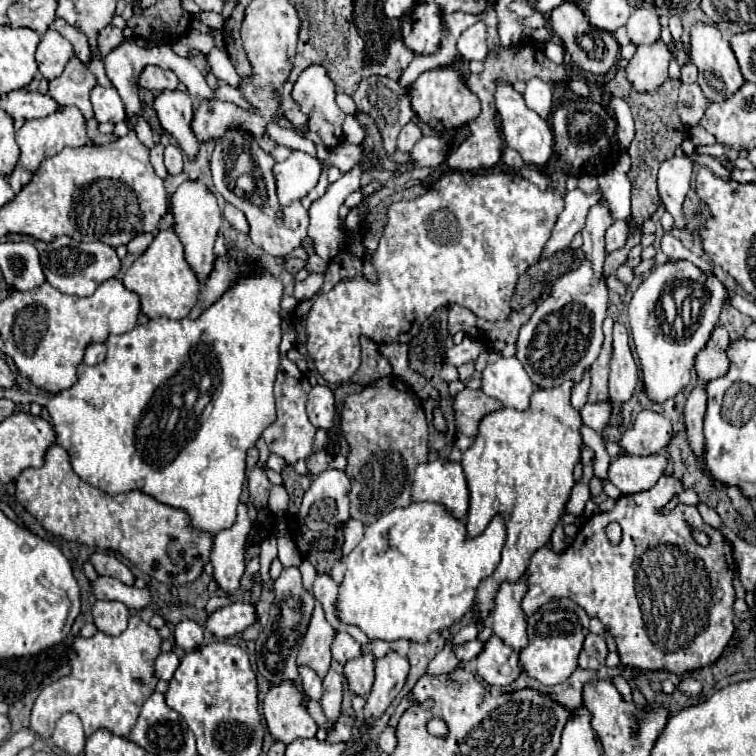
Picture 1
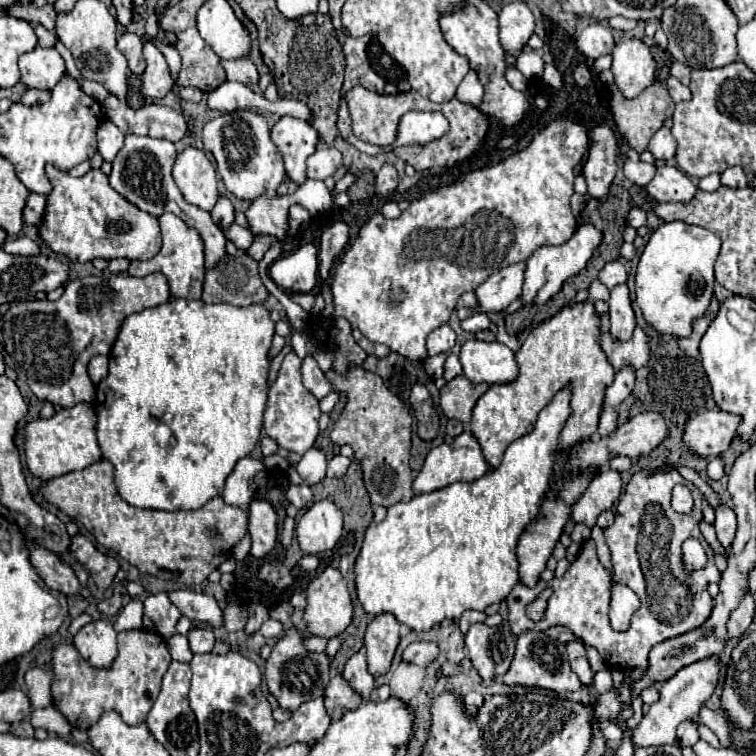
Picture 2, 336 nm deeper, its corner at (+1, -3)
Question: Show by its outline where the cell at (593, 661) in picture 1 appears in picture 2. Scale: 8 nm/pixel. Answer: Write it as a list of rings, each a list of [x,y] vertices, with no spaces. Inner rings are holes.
[[[552,627],[552,629],[548,629],[548,635],[554,637],[554,639],[558,639],[558,641],[562,641],[562,643],[582,641],[582,639],[578,639],[574,633],[570,633],[570,629],[566,629],[566,627]]]

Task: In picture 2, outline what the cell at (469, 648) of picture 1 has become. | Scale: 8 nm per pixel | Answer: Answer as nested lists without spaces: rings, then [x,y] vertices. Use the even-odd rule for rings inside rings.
[[[428,641],[412,643],[404,651],[404,661],[416,663],[416,665],[430,665],[436,657],[438,657],[438,645],[428,643]]]

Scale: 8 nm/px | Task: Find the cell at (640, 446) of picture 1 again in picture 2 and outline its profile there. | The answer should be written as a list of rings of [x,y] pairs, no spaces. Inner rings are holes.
[[[714,409],[704,411],[686,419],[682,441],[702,457],[716,457],[726,451],[736,435],[736,427],[740,423],[738,415]]]

